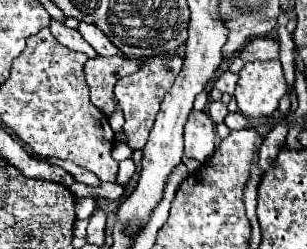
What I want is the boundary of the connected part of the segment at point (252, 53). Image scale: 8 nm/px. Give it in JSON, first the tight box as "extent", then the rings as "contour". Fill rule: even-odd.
{"extent":[240,36,280,62],"contour":[[[262,36],[262,38],[254,38],[246,44],[246,48],[242,48],[240,58],[244,62],[254,62],[254,60],[274,60],[278,58],[280,46],[278,40],[272,36]]]}

